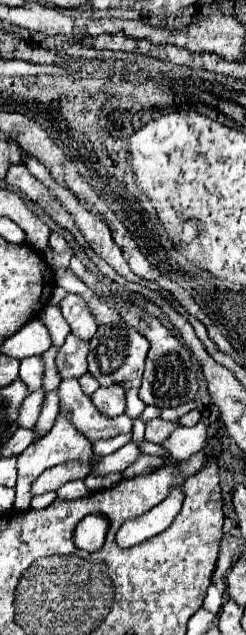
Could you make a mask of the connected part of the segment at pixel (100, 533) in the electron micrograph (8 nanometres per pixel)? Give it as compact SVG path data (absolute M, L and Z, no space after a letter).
M99 514L87 515L75 528L75 542L83 550L99 550L107 534L107 518Z

